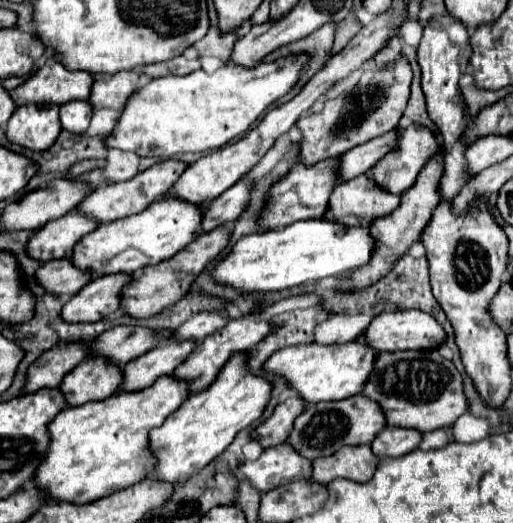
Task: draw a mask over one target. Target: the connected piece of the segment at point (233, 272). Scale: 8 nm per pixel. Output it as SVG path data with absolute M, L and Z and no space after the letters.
M301 220L287 228L243 236L233 250L213 268L209 276L223 286L231 286L241 294L247 292L279 292L285 288L317 282L345 270L359 268L369 262L375 250L375 240L369 236L369 226L347 228L329 220Z

